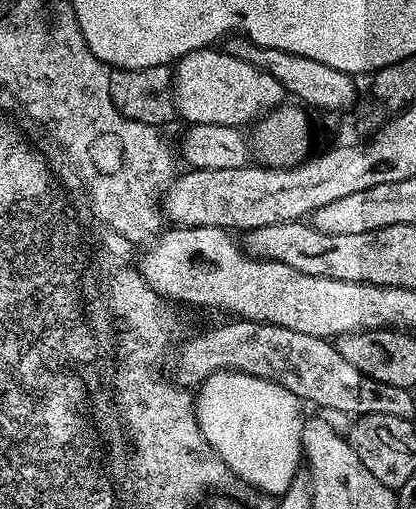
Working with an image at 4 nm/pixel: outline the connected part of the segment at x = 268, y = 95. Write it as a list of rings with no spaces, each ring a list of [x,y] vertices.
[[[223,48],[194,50],[174,63],[173,93],[176,115],[193,126],[221,124],[243,128],[246,122],[254,123],[285,102],[283,86],[269,72],[229,56]]]

